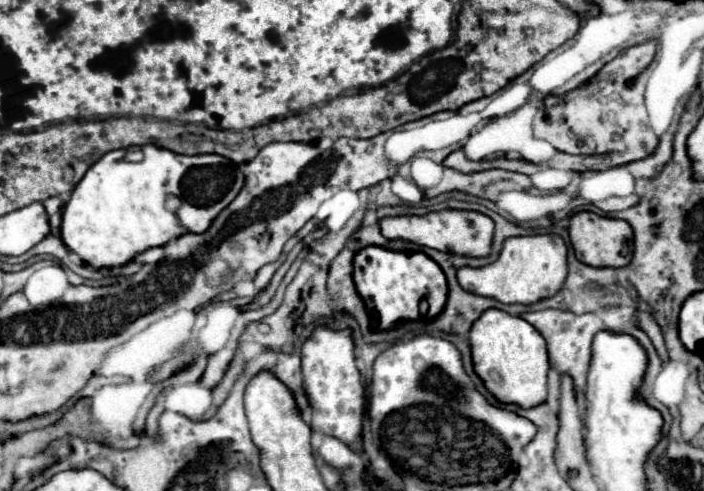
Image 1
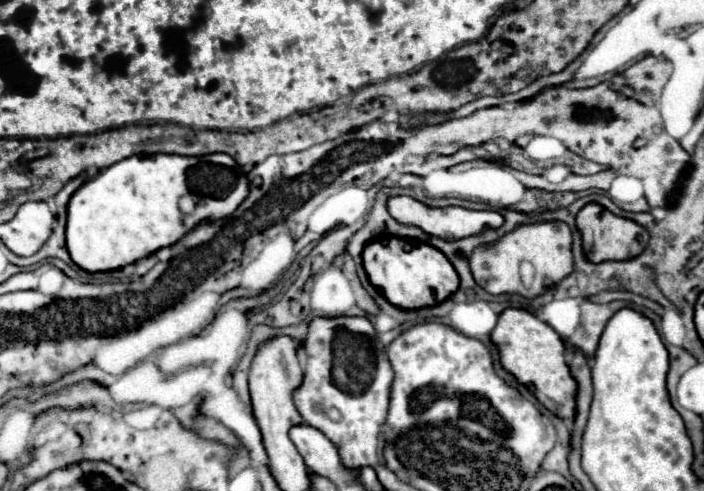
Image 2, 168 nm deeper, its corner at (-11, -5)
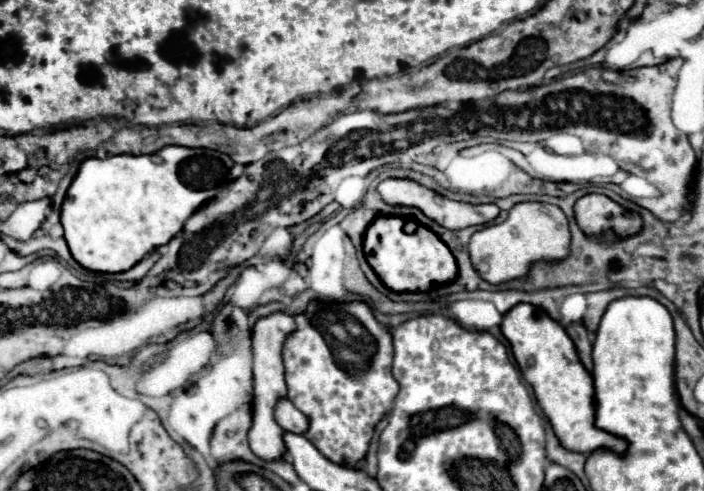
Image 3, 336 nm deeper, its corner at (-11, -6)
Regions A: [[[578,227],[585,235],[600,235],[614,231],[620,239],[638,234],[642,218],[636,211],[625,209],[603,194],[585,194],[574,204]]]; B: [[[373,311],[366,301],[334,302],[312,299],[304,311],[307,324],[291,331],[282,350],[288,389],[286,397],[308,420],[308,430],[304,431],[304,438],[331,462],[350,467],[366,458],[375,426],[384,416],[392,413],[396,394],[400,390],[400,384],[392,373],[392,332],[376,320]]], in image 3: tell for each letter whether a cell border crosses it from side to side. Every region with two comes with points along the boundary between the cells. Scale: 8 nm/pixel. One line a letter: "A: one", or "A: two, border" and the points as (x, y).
A: one
B: one

